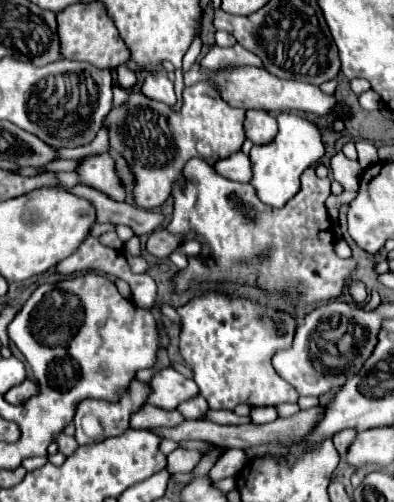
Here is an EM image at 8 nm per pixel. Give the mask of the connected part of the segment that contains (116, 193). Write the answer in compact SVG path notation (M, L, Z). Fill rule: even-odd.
M108 153L96 155L96 157L86 157L82 165L78 167L82 183L96 187L110 195L116 201L126 201L128 191L122 183L122 179L116 173L116 163Z

